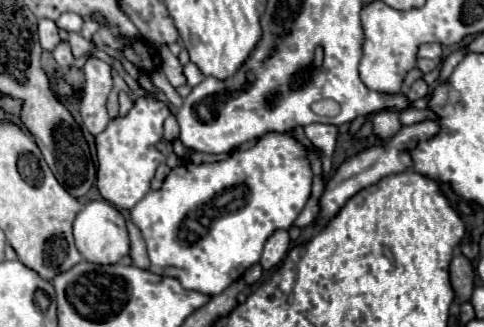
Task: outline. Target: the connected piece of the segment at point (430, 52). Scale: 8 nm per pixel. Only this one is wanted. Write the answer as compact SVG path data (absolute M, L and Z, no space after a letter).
M425 43L419 47L417 57L427 57L427 59L439 59L441 57L441 45L439 43Z

